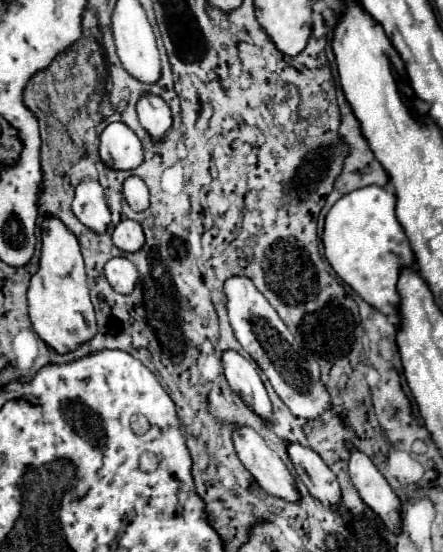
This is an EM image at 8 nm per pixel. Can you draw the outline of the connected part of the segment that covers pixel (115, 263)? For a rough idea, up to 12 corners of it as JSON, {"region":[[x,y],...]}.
{"region":[[125,256],[105,264],[105,278],[115,292],[129,294],[137,268]]}

